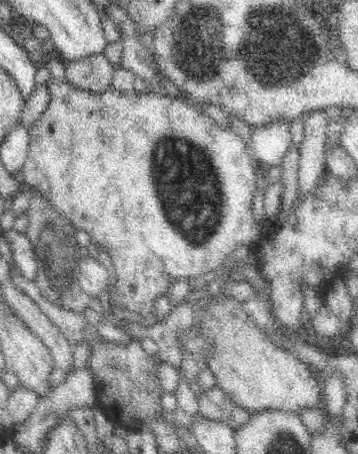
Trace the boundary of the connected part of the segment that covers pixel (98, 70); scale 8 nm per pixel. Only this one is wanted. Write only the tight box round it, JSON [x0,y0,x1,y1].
[65,53,118,92]

